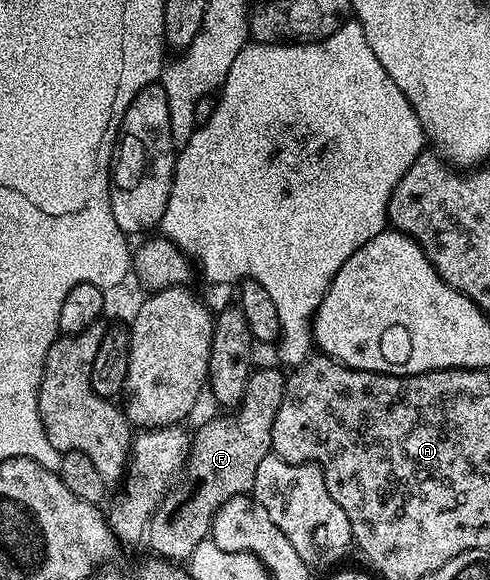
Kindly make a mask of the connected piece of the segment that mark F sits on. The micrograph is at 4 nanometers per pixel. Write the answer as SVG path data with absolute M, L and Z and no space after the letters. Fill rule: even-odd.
M277 368L252 370L238 407L230 413L219 413L223 415L209 420L199 432L191 435L191 449L177 479L183 487L168 490L145 532L145 540L155 550L152 552L156 556L191 556L193 549L210 536L211 522L219 506L235 495L251 492L253 477L257 477L257 465L272 454L271 430L286 388L284 372Z

